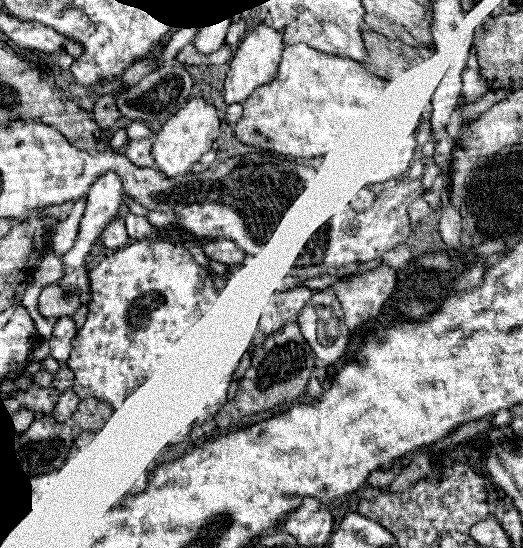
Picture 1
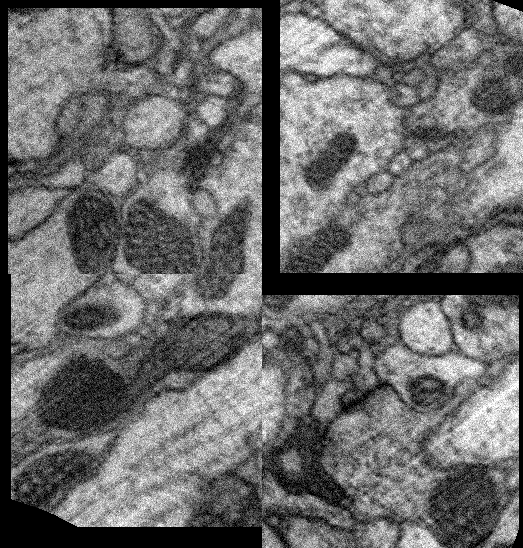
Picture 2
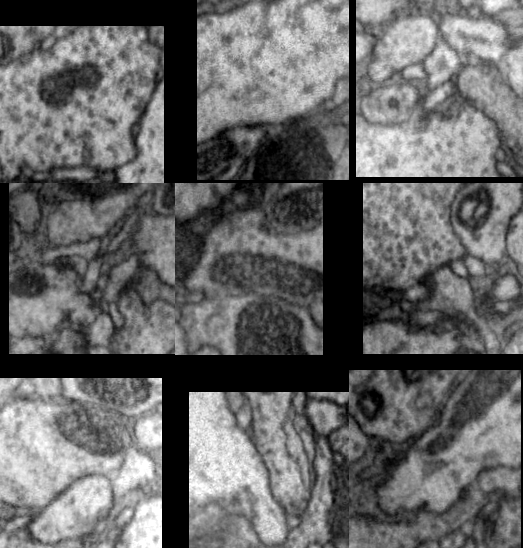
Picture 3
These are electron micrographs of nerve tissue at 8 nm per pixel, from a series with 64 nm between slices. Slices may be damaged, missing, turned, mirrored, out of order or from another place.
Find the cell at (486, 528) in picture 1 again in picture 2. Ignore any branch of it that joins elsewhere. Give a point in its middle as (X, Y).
(377, 538)

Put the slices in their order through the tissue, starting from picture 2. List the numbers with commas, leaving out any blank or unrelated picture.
2, 3, 1

